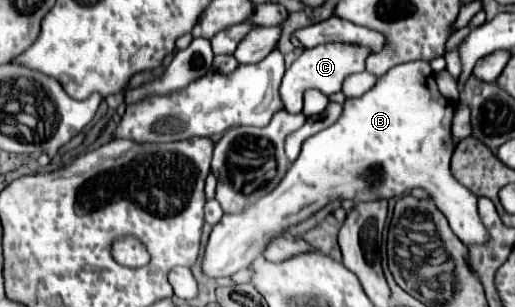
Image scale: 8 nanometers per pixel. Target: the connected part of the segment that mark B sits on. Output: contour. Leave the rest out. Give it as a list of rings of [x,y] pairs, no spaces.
[[[412,61],[392,67],[362,97],[346,99],[342,115],[334,125],[304,141],[300,157],[272,193],[242,213],[224,215],[212,227],[202,257],[202,273],[208,277],[230,277],[246,269],[252,259],[262,255],[272,237],[310,217],[330,201],[390,199],[416,187],[428,193],[462,243],[486,243],[488,231],[476,211],[478,197],[460,185],[450,171],[450,159],[456,149],[452,139],[454,113],[456,107],[436,87],[430,63]]]

